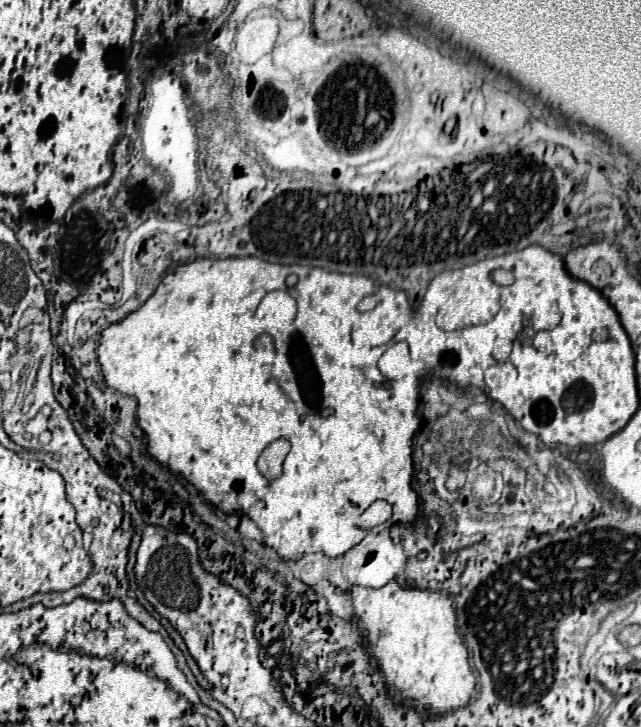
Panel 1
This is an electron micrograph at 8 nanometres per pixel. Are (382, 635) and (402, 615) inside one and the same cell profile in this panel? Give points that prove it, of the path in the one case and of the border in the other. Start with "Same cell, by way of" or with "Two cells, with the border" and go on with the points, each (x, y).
Same cell, by way of (392, 627)

